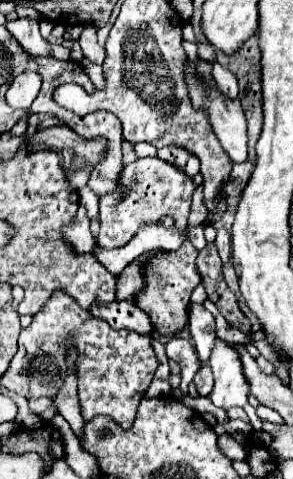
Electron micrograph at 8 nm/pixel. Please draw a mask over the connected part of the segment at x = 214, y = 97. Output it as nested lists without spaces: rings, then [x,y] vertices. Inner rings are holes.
[[[186,59],[184,69],[186,69],[184,77],[186,77],[186,81],[188,81],[188,93],[190,93],[190,99],[192,99],[194,109],[200,109],[200,111],[204,111],[204,113],[208,115],[208,121],[210,121],[210,125],[212,125],[212,131],[216,133],[216,137],[218,137],[220,145],[224,147],[224,151],[228,153],[228,157],[230,157],[234,163],[244,163],[246,157],[248,157],[248,147],[246,147],[248,137],[246,137],[246,117],[244,117],[244,109],[242,109],[242,105],[240,105],[240,99],[228,99],[228,97],[224,97],[220,91],[212,89],[212,87],[206,83],[206,79],[198,73],[194,61]]]

